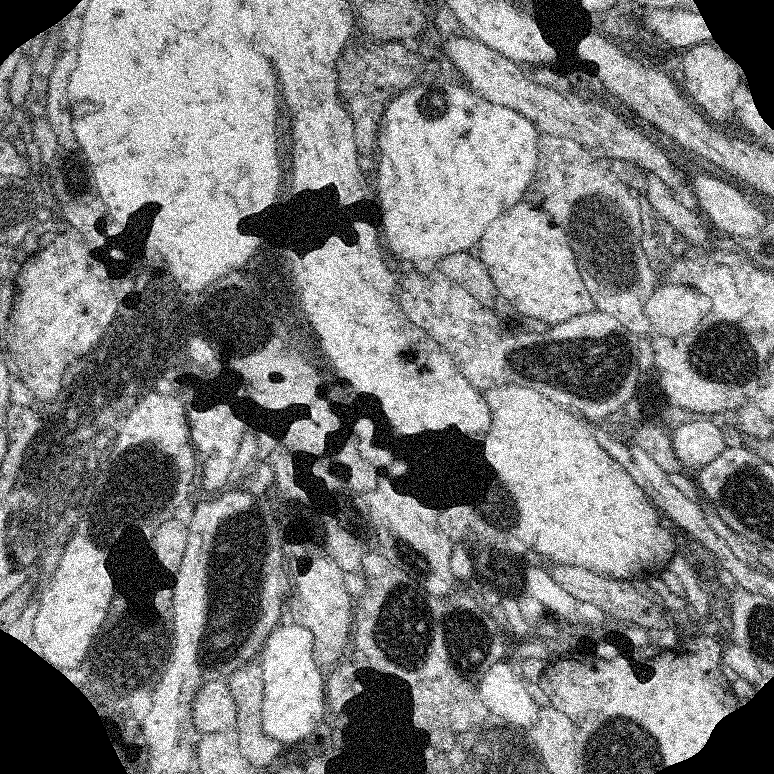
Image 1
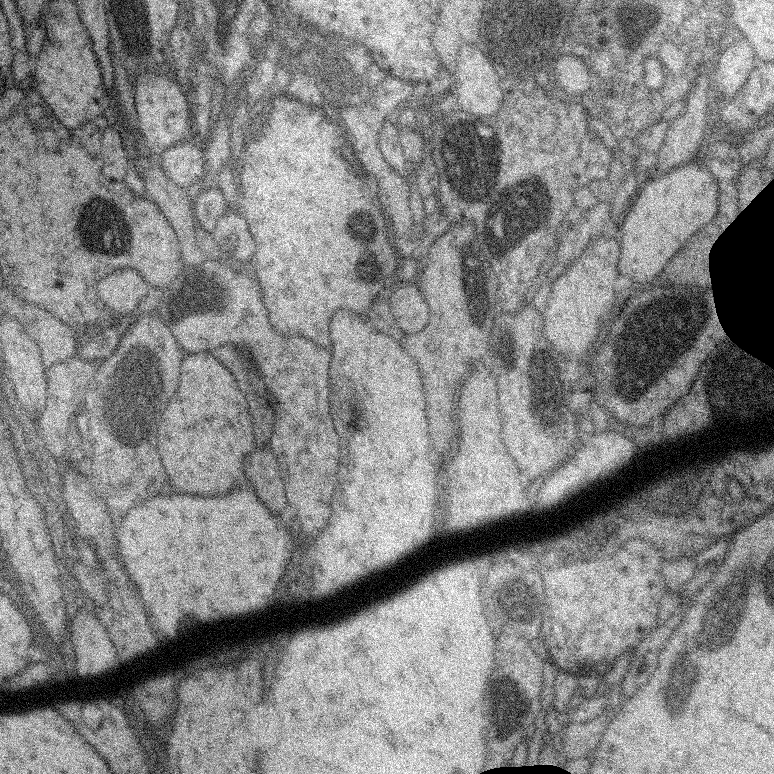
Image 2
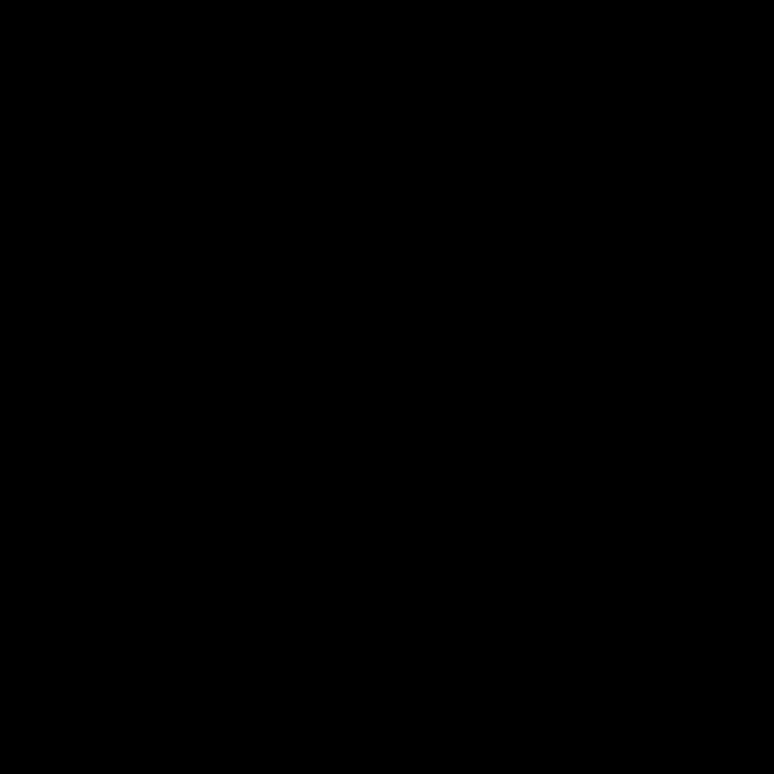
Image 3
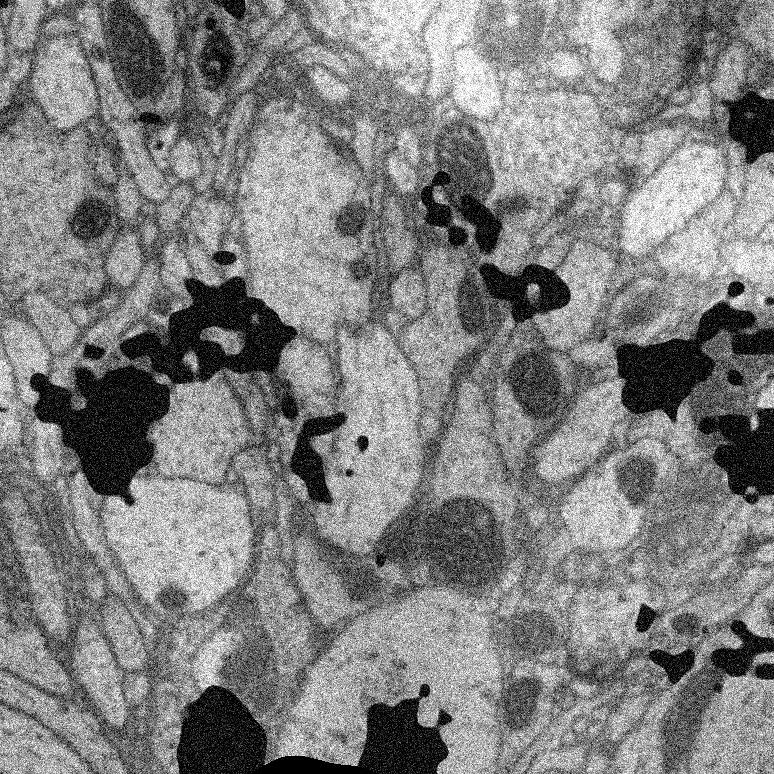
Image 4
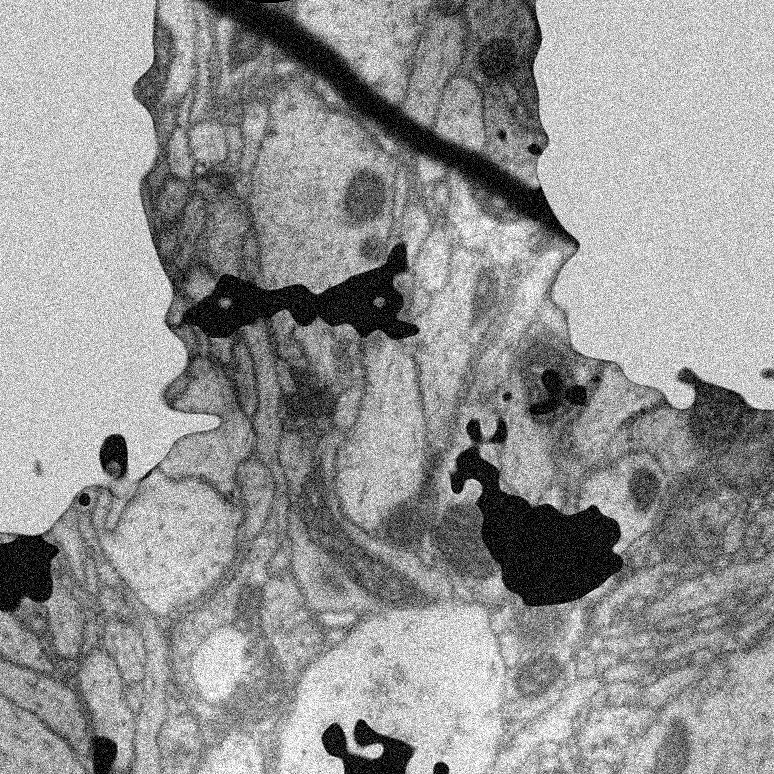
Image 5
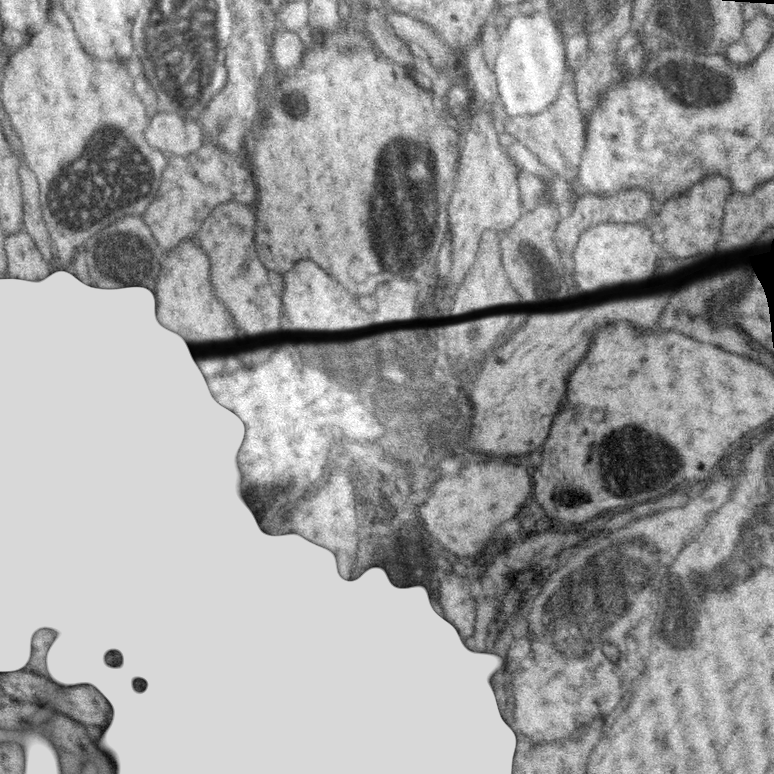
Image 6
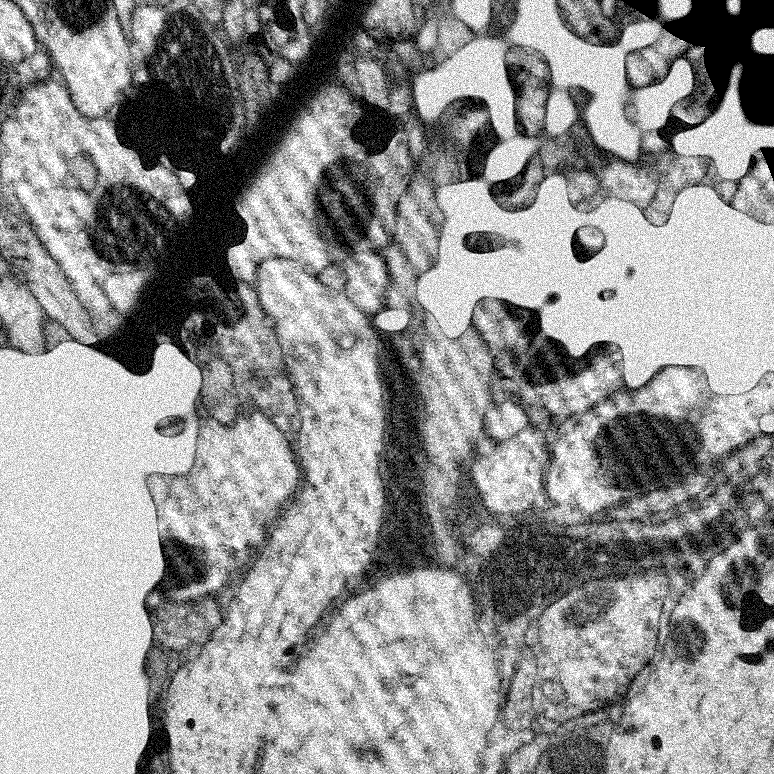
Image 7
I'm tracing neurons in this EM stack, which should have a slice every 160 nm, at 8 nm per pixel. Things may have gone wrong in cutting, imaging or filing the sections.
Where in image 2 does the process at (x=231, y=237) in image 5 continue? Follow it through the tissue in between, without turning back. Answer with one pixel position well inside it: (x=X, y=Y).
(x=211, y=206)

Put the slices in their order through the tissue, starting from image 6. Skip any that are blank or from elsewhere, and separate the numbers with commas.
6, 7, 1, 2, 4, 5

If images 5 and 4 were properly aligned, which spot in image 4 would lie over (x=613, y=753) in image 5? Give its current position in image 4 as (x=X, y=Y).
(x=609, y=760)

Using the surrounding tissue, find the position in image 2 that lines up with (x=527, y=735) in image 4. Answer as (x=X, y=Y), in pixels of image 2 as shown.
(x=519, y=716)

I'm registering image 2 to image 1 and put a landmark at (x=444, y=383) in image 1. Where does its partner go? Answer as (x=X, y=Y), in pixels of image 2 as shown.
(x=344, y=368)

